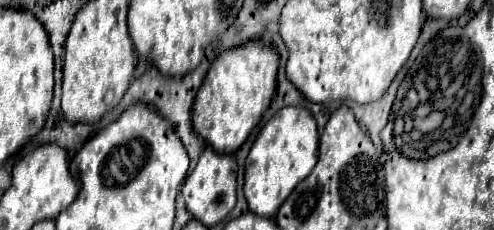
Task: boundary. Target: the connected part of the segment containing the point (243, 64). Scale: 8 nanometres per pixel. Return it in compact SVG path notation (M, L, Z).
M250 40L214 58L192 108L194 130L220 154L234 154L260 122L276 90L280 54L262 40Z

